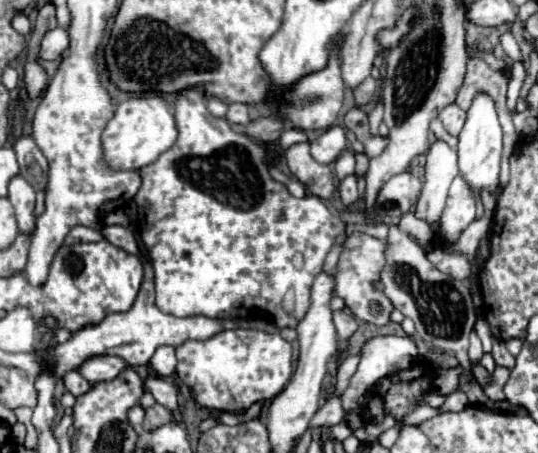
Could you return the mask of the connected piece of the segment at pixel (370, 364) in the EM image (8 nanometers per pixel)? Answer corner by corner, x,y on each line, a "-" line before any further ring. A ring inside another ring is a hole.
389,335
389,337
373,337
365,343
363,351
361,351
361,363
359,363
359,369
357,373
351,377
351,383
349,383
349,389
343,393
341,401
343,401
343,409
345,413
349,411
357,411
363,407
365,403
365,393
369,393
373,389
373,385
383,379
383,377
391,377
399,371
405,371
409,367
413,367
419,359
419,347
413,339
409,337
395,337
395,335

